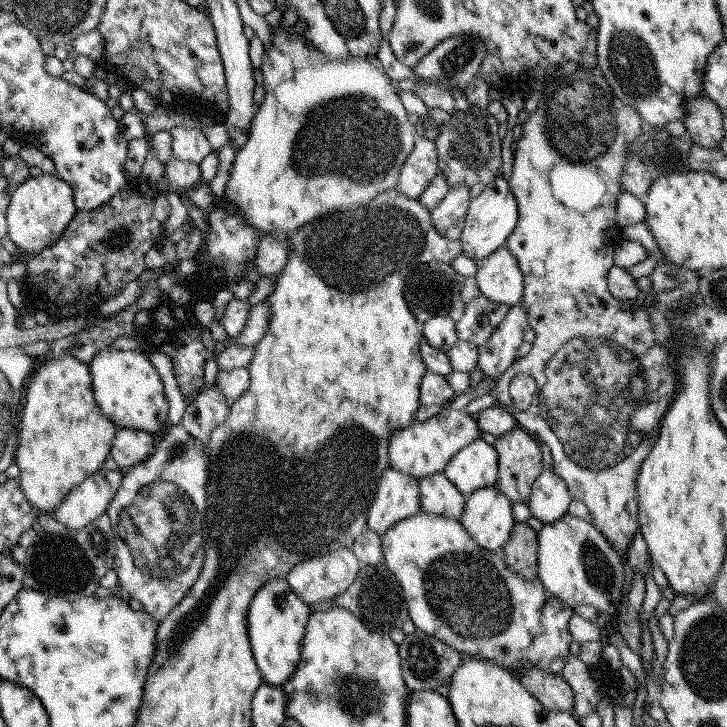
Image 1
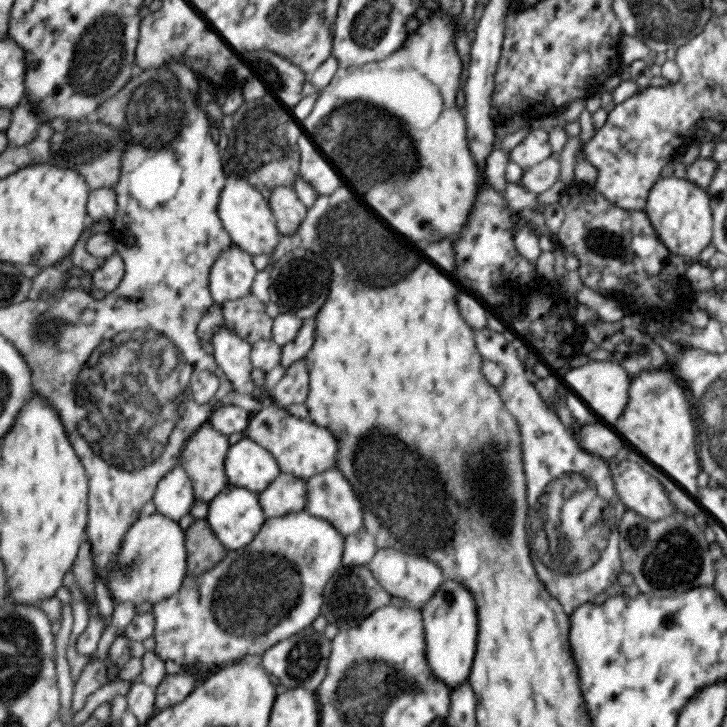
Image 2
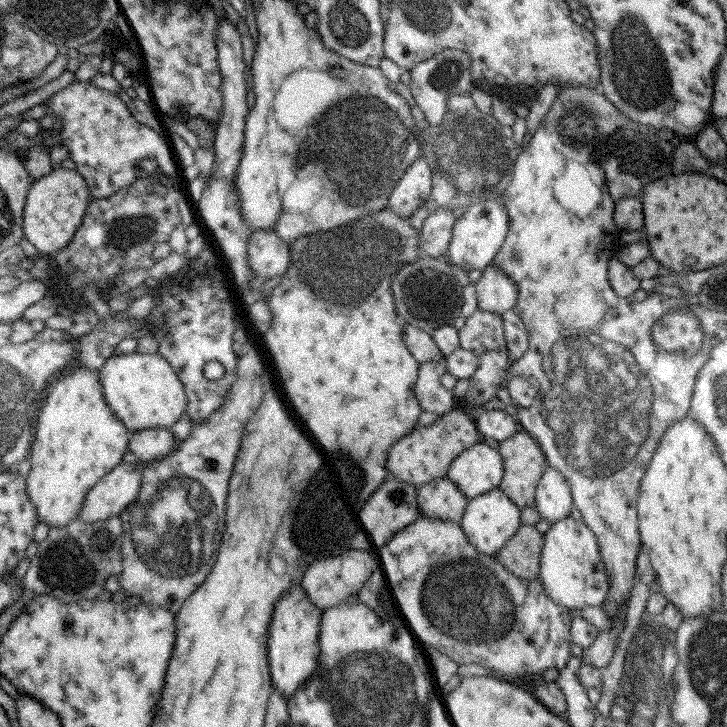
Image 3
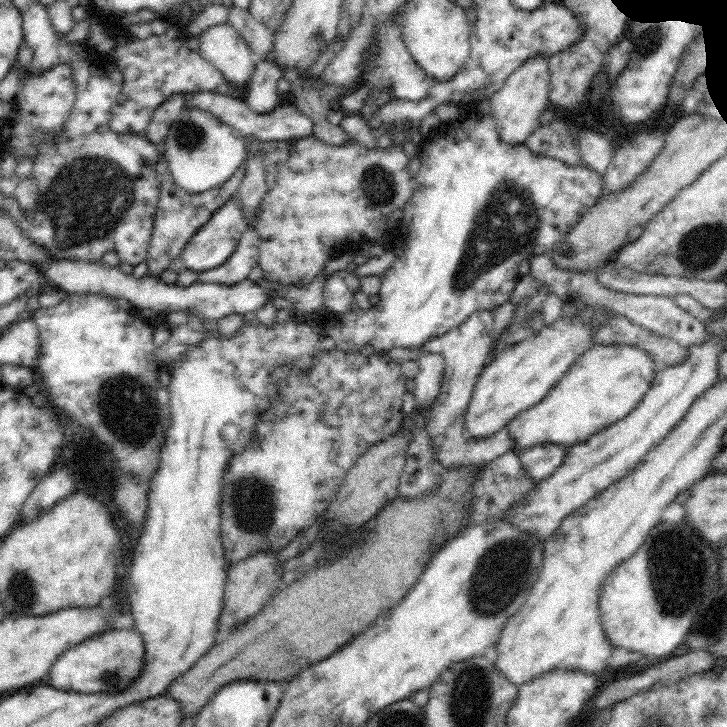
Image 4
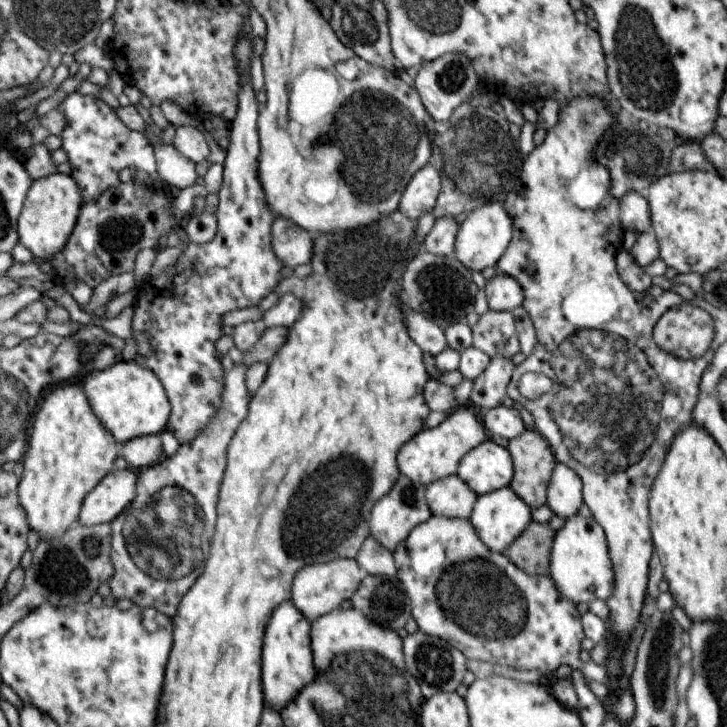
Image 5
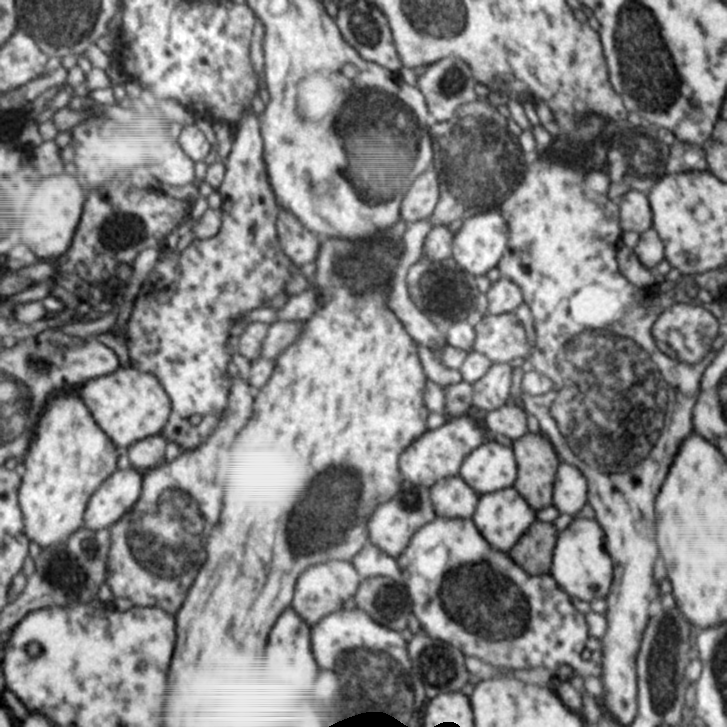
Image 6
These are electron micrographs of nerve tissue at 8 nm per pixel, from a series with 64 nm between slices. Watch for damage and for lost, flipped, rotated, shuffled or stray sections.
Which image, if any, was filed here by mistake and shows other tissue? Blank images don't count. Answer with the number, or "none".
4

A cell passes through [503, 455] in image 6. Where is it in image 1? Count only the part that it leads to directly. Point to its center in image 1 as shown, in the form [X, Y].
[475, 467]

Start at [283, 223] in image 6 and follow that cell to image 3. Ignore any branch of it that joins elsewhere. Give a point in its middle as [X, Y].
[270, 257]

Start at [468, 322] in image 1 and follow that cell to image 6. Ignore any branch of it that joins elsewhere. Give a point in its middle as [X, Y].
[501, 338]

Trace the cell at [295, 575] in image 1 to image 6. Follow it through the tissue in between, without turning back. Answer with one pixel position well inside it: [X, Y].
[321, 591]

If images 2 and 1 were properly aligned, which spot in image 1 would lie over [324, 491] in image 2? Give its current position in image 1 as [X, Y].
[405, 494]

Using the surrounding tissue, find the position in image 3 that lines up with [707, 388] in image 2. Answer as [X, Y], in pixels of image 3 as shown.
[22, 378]

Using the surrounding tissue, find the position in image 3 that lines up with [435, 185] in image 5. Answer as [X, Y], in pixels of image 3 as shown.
[427, 189]

